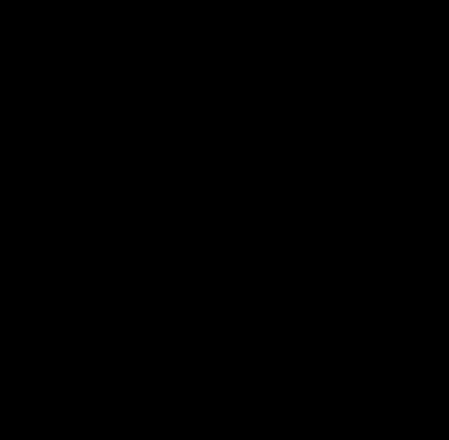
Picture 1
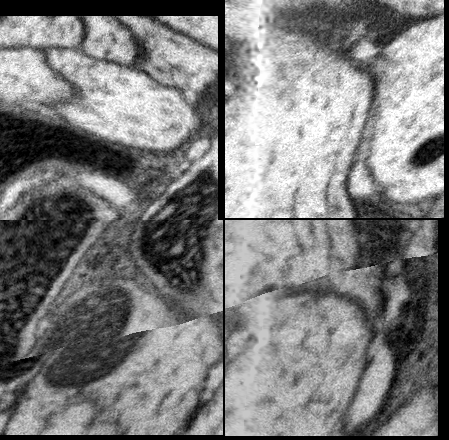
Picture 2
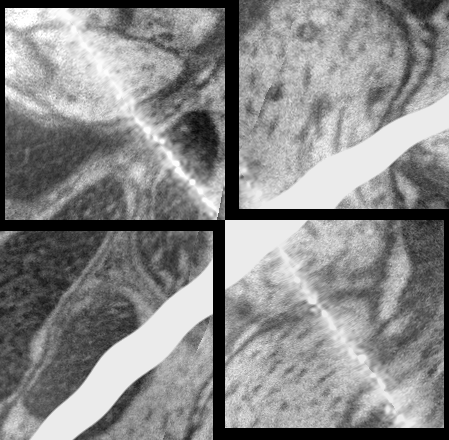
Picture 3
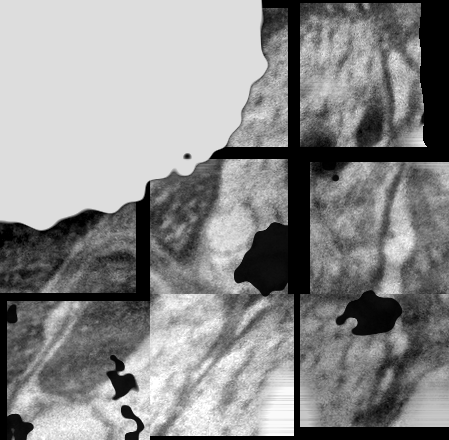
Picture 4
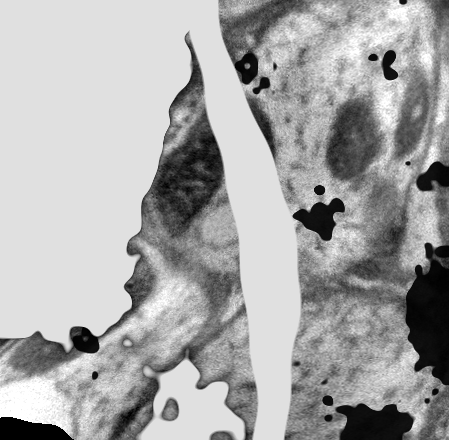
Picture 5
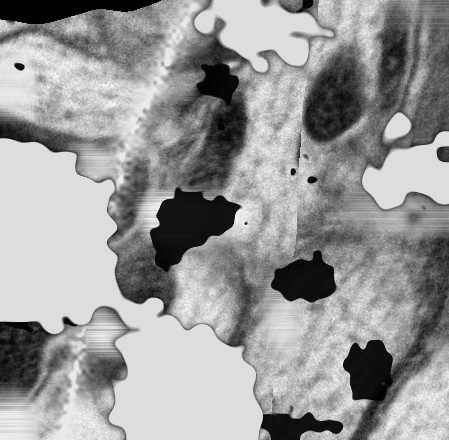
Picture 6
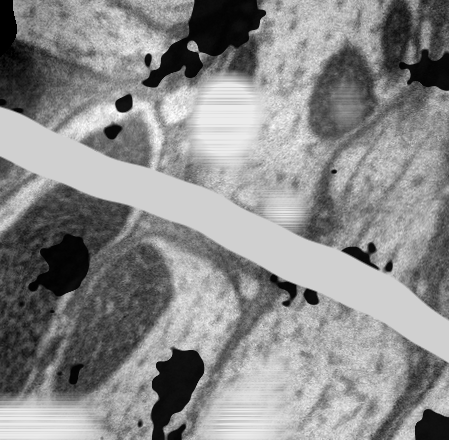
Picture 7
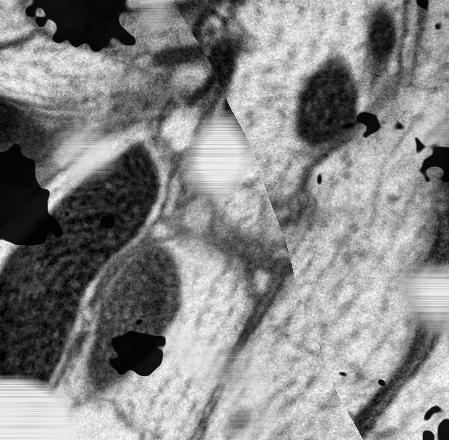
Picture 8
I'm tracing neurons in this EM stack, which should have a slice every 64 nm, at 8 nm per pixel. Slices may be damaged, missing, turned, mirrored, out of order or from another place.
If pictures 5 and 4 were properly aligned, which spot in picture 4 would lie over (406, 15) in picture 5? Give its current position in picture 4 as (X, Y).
(366, 17)

